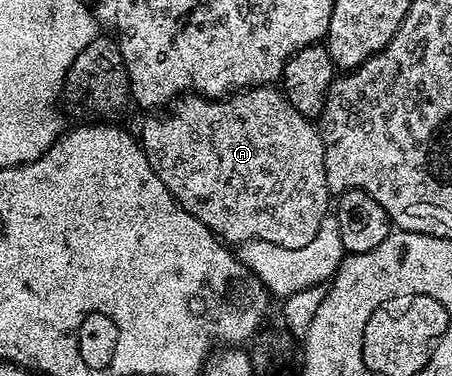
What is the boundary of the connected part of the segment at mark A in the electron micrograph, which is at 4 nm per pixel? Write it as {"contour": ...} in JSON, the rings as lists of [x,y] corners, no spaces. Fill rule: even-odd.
{"contour":[[[274,84],[252,85],[250,89],[240,89],[228,96],[217,98],[188,92],[182,97],[176,97],[170,106],[162,111],[144,117],[147,118],[144,119],[139,133],[137,132],[137,140],[143,147],[143,154],[149,159],[149,167],[153,167],[153,171],[161,179],[161,183],[165,183],[177,204],[189,211],[189,215],[201,219],[201,223],[205,223],[205,227],[209,227],[209,231],[220,241],[264,241],[277,247],[305,247],[305,243],[310,243],[313,235],[317,235],[317,227],[321,227],[323,220],[328,217],[327,200],[332,200],[333,194],[328,189],[325,179],[325,147],[321,143],[321,135],[318,128],[286,100],[282,88]]]}

